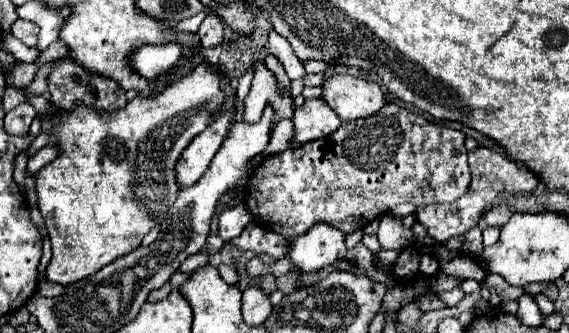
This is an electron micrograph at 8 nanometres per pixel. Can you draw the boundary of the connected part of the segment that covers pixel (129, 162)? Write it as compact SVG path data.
M200 62L194 66L192 74L178 80L178 84L166 86L160 94L150 98L134 98L126 108L118 110L118 116L86 106L64 112L52 106L44 96L28 98L36 112L52 116L60 146L60 156L36 174L38 208L52 240L52 260L46 270L50 282L66 286L98 272L116 258L136 250L154 224L164 220L168 208L178 196L174 180L174 164L178 156L186 144L190 144L190 140L210 124L212 114L224 104L220 72L222 68L218 64Z

